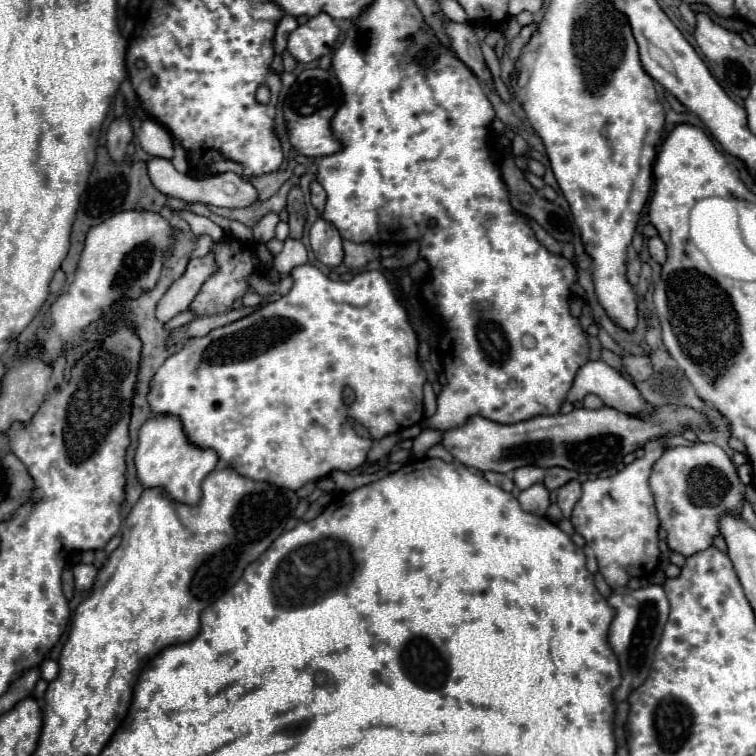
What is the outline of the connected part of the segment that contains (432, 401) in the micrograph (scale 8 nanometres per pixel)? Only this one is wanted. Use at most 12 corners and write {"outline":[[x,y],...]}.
{"outline":[[430,382],[423,388],[423,407],[426,417],[437,408],[437,396]]}

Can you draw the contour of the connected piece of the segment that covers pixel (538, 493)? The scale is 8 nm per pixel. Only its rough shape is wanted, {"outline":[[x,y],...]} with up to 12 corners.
{"outline":[[542,483],[520,491],[524,511],[544,515],[550,505]]}

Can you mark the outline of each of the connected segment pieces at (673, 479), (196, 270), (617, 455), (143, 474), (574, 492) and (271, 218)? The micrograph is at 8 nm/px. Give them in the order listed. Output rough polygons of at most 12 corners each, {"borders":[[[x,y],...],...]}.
{"borders":[[[714,443],[666,449],[650,487],[670,551],[712,545],[744,485]],[[212,255],[190,259],[156,307],[160,323],[186,311],[214,271]],[[612,407],[514,425],[470,417],[442,445],[466,467],[600,473],[646,441],[706,427],[688,407]],[[170,415],[138,433],[136,475],[184,505],[200,503],[200,483],[218,455],[186,441]],[[576,479],[558,489],[558,507],[566,519],[582,495]],[[276,213],[264,215],[254,227],[254,239],[268,243],[278,223]]]}

